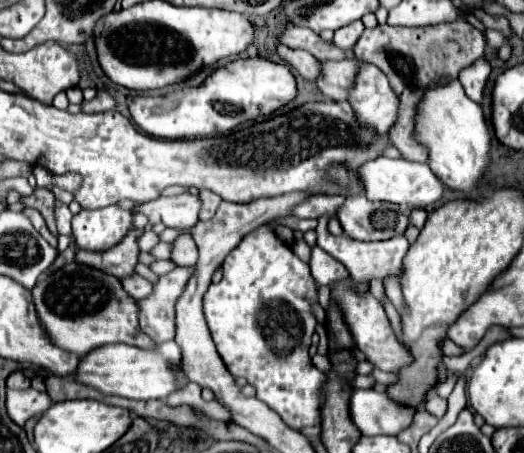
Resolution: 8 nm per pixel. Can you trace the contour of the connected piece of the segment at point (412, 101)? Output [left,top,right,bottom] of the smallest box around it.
[352,21,486,163]

